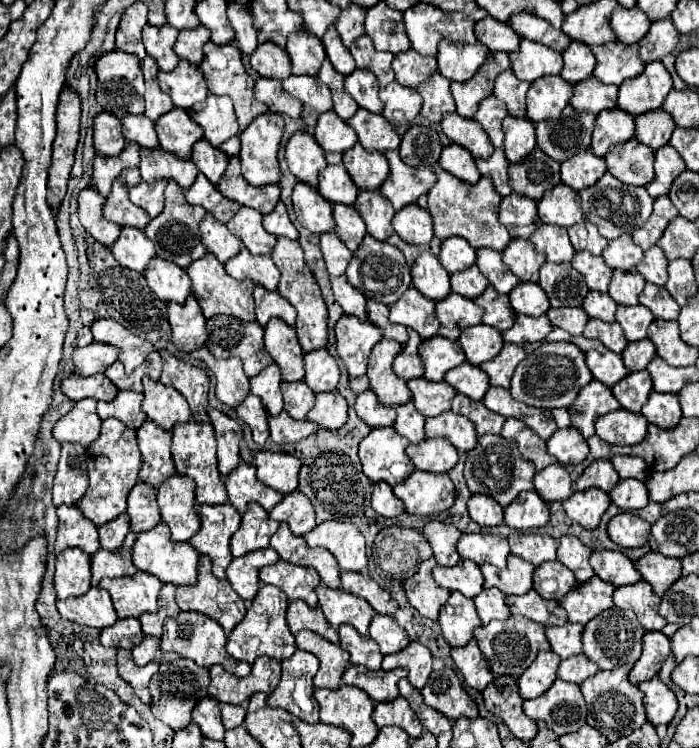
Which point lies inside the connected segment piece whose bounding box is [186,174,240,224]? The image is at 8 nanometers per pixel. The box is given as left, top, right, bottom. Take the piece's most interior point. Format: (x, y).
(202, 193)

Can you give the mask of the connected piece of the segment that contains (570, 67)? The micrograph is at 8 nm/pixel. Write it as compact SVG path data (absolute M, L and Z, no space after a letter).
M572 42L564 52L564 68L562 68L562 78L568 84L578 84L582 80L592 78L594 66L596 66L596 58L590 50L590 46L582 44L582 42Z

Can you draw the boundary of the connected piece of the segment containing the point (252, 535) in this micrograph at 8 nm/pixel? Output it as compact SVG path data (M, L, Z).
M248 504L248 512L242 516L242 524L230 540L232 556L244 556L252 550L268 548L270 536L276 532L276 528L278 522L272 520L260 504Z

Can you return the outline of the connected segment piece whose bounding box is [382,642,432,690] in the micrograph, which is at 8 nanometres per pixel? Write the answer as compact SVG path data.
M410 642L404 650L384 656L382 670L392 670L392 668L406 668L408 682L420 690L424 688L432 672L432 652L418 642Z

